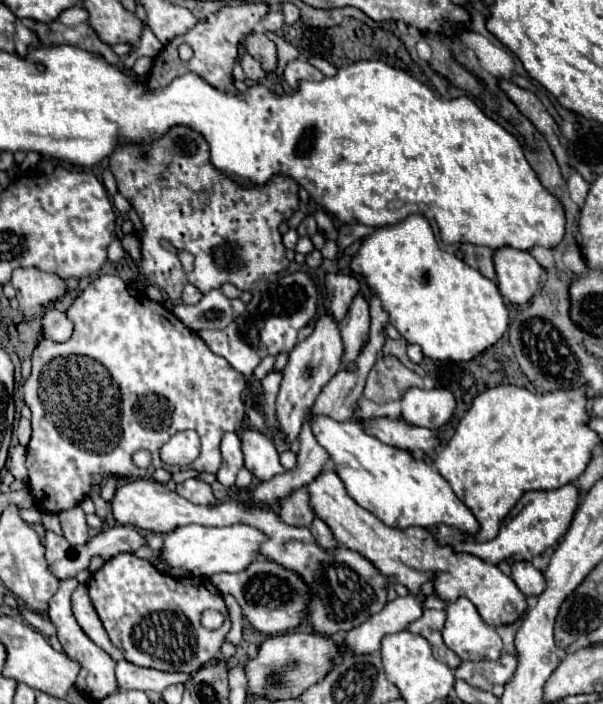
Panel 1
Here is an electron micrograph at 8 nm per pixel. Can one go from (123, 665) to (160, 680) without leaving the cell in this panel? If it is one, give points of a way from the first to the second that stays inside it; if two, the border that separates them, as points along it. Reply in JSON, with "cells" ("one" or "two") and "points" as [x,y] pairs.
{"cells":"one","points":[[139,682]]}

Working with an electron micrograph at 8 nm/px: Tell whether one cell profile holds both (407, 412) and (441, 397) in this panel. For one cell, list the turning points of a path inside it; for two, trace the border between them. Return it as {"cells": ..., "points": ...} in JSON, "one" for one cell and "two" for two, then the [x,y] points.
{"cells":"one","points":[[409,403]]}

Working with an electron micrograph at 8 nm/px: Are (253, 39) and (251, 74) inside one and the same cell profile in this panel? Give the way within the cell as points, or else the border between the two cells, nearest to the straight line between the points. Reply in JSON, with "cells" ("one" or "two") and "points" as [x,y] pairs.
{"cells":"two","points":[[244,52],[247,52],[248,54],[250,54],[250,56],[253,56],[254,60],[257,60],[261,64],[261,67],[269,75]]}

